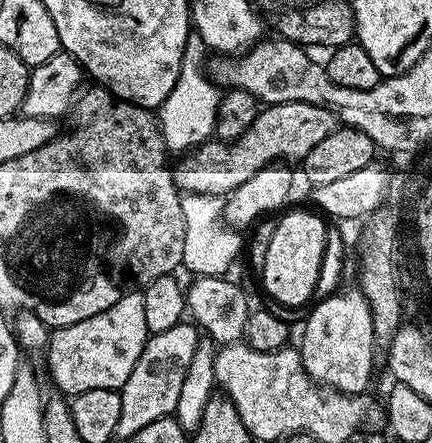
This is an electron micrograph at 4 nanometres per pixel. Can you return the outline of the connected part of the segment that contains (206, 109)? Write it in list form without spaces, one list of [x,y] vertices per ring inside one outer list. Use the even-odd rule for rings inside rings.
[[[191,30],[186,42],[180,77],[176,81],[176,89],[172,89],[172,93],[168,93],[168,97],[156,111],[162,136],[171,152],[182,153],[187,149],[193,149],[198,144],[207,142],[214,135],[220,88],[204,70],[208,63],[207,57],[208,48],[204,45],[200,33]]]

